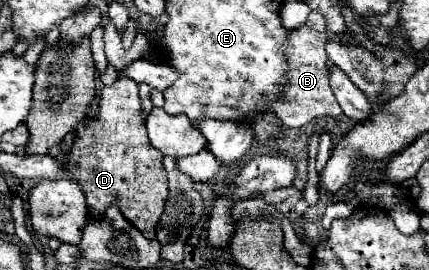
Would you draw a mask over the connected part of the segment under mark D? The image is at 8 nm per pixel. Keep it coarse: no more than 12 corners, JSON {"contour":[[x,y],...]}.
{"contour":[[137,84],[103,86],[63,166],[145,238],[167,200]]}

